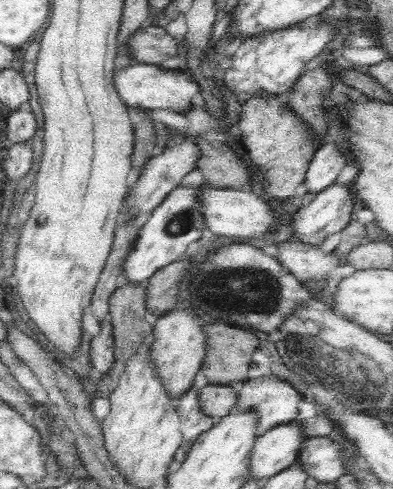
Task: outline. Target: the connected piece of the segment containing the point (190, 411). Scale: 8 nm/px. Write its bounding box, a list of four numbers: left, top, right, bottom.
[173,386,212,462]

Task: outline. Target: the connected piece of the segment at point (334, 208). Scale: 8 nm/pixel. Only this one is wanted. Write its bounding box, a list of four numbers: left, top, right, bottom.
[291,182,351,246]

